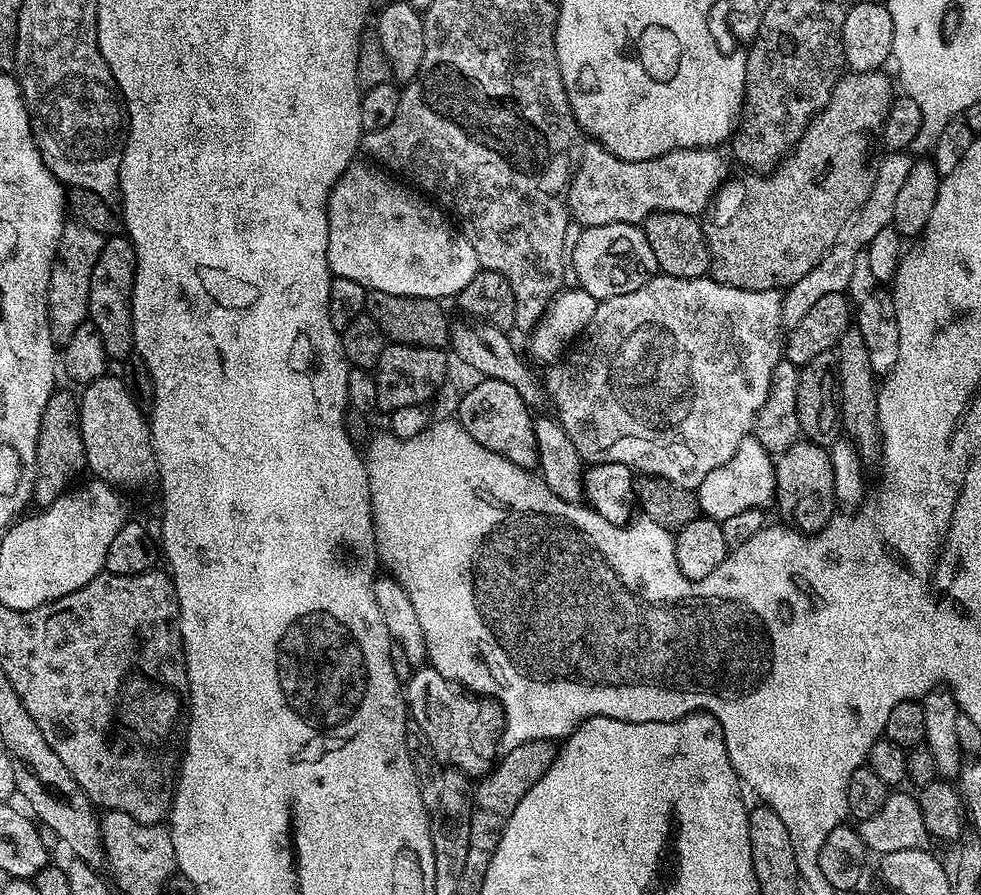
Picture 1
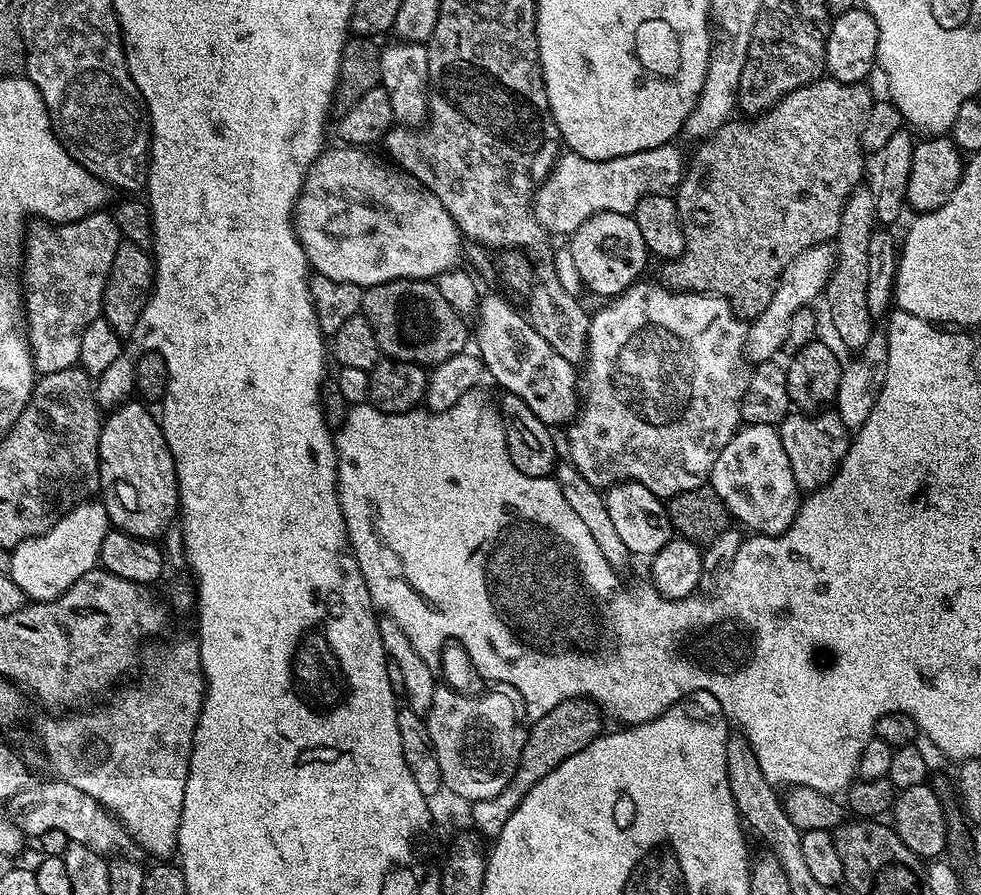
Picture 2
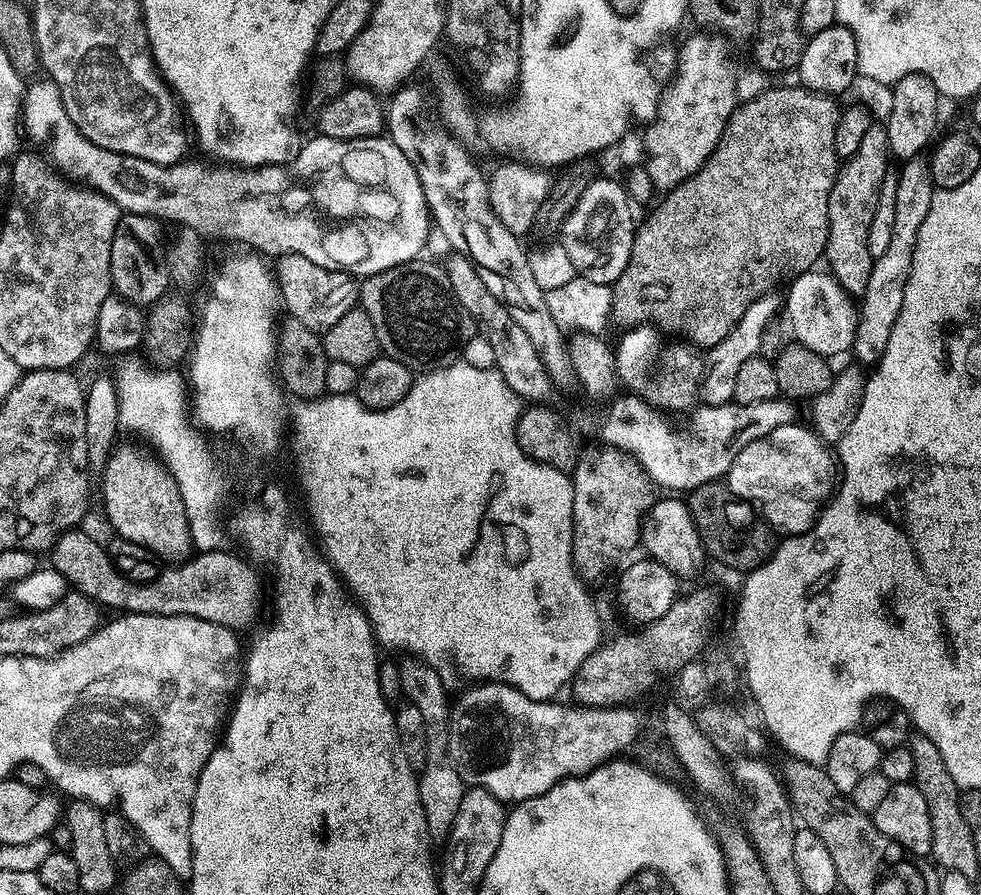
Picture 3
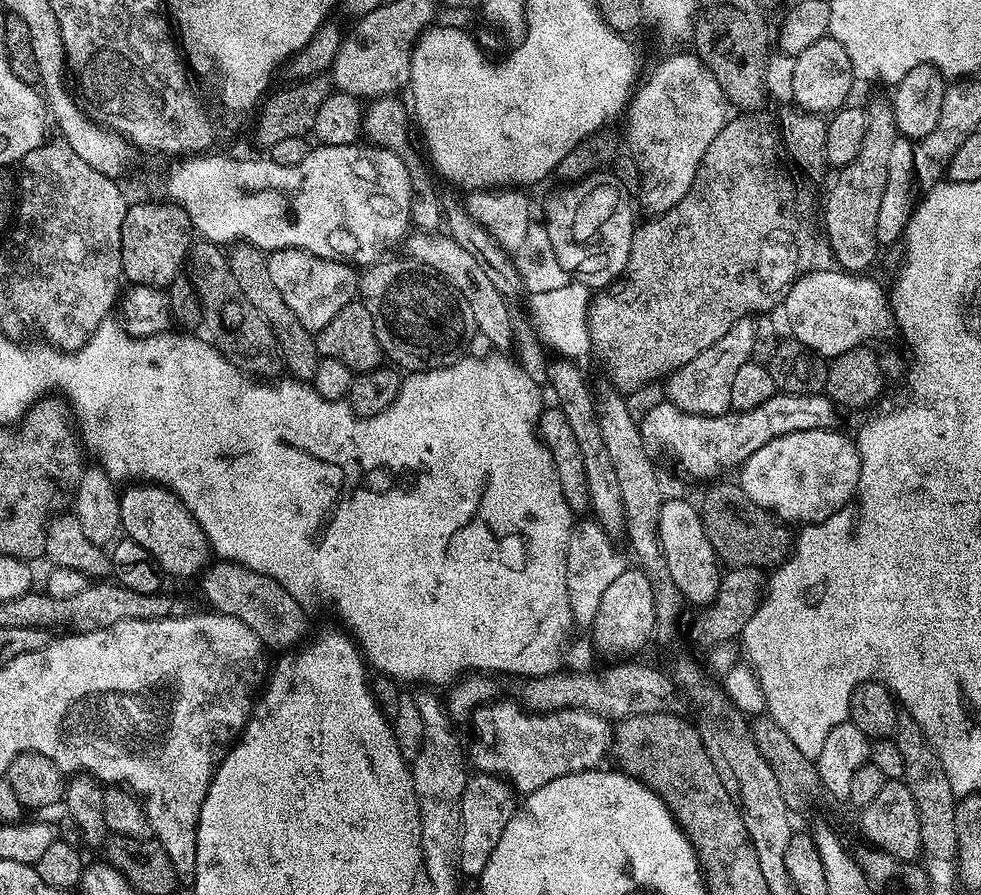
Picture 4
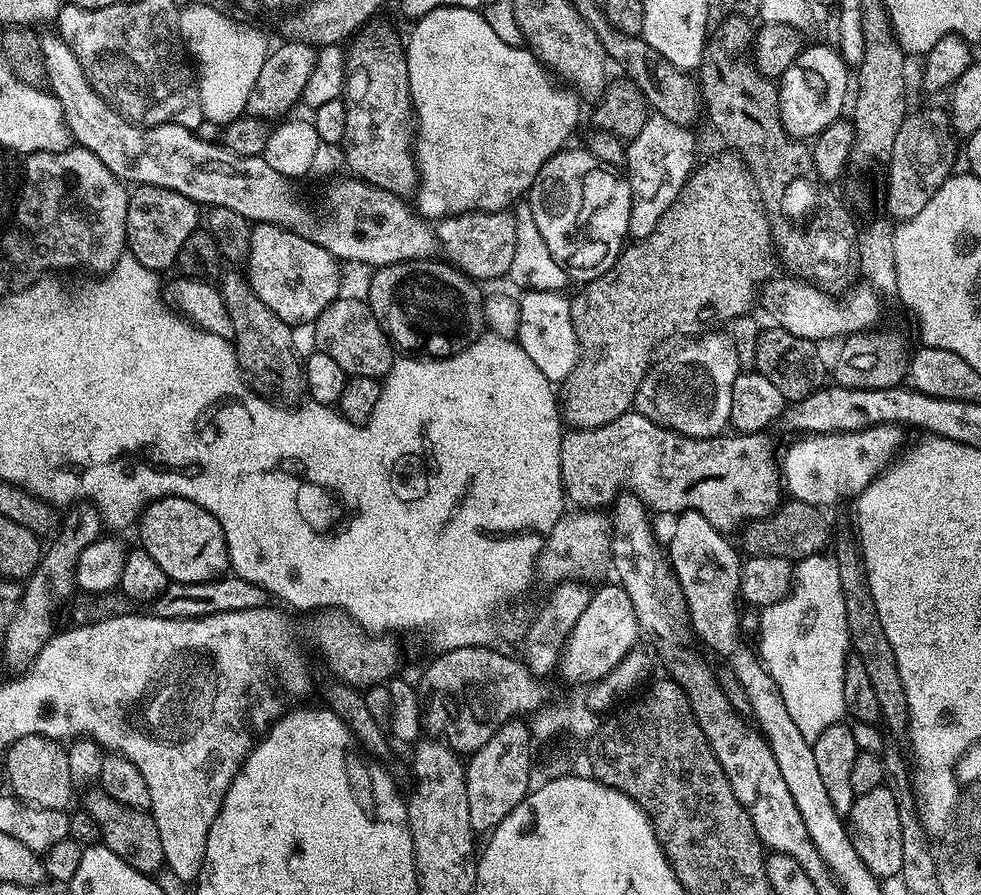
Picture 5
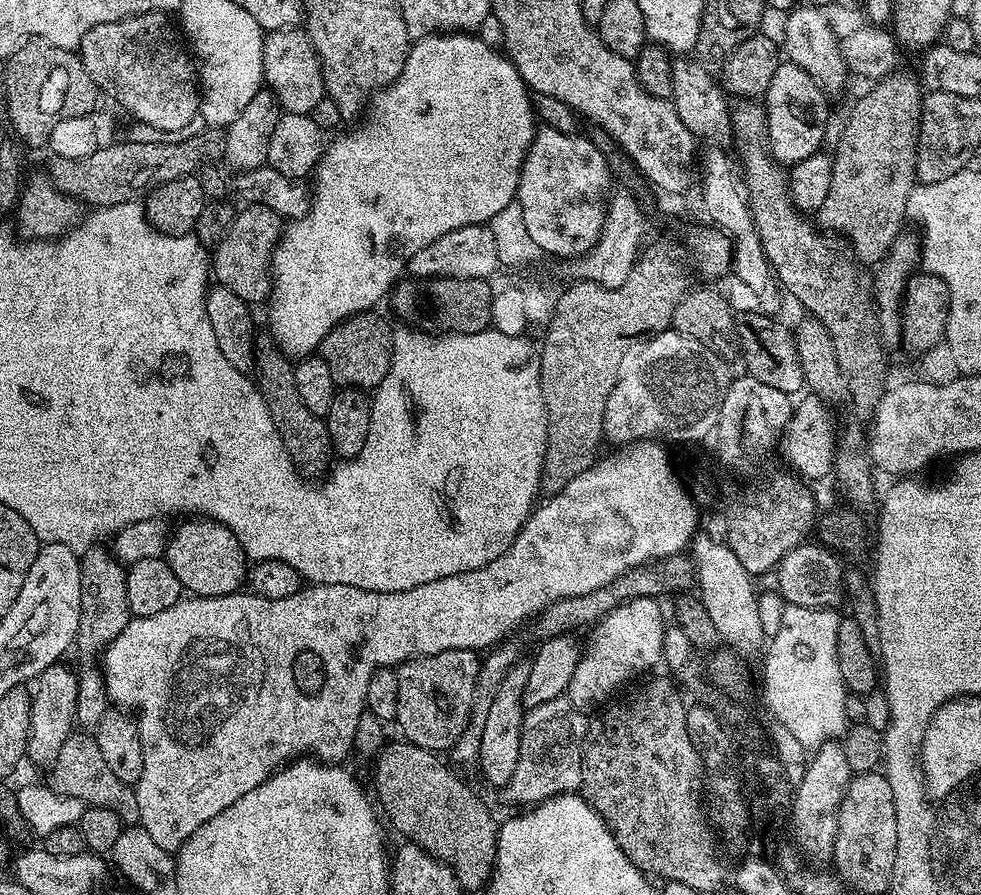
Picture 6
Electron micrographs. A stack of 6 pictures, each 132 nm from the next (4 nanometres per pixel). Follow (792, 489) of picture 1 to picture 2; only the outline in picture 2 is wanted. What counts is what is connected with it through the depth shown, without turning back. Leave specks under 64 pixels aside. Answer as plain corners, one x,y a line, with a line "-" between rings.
835,411
789,414
778,426
778,431
782,438
782,450
786,450
786,458
790,458
790,470
794,470
796,487
801,493
817,492
832,481
832,476
840,469
840,464
848,453
850,443
850,430

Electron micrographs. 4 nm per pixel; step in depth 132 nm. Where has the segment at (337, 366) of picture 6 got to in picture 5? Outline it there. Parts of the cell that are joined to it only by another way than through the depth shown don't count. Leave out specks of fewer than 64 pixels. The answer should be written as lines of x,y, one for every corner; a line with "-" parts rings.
347,294
341,295
330,306
326,306
326,310
322,310
312,330
312,336
316,339
315,351
334,358
334,362
338,362
338,366
342,366
349,377
383,378
392,368
394,345
388,339
384,325
374,318
367,299
355,300

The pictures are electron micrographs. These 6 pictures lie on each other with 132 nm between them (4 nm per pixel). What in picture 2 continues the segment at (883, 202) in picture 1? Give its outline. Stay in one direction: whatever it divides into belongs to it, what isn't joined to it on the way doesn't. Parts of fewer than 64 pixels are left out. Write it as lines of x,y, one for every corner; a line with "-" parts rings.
831,243
810,246
788,263
784,273
780,275
780,284
774,290
774,298
770,298
770,306
766,306
766,310
762,310
762,314
758,314
748,327
744,355
753,365
761,364
764,360
776,360
781,355
794,314
809,307
813,303
811,300
815,296
817,299
823,293
828,280
832,277
832,268
835,264
836,249

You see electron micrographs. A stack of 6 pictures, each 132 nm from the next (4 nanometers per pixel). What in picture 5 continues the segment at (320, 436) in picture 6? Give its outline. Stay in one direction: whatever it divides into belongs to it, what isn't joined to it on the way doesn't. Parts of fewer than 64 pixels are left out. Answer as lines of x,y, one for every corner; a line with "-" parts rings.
236,272
226,273
222,291
226,310
234,326
232,340
236,360
254,391
264,399
279,402
284,406
292,406
300,402
295,400
305,399
304,365
301,357
296,357
296,344
292,341
293,325
278,318
274,310
270,310
270,306
262,302
241,273
240,276

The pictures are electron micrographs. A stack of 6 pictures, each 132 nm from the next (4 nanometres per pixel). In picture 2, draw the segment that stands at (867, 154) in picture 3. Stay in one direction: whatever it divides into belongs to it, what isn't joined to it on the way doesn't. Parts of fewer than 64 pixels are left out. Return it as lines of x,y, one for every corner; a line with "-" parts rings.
861,186
853,190
844,204
840,225
834,237
836,264
832,277
822,293
822,300
828,303
828,316
836,336
848,348
862,349
874,332
874,317
866,307
866,282
870,278
868,247
874,229
877,227
875,210
876,193
871,187

